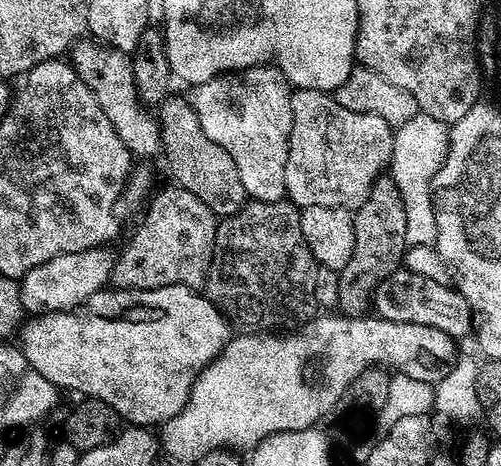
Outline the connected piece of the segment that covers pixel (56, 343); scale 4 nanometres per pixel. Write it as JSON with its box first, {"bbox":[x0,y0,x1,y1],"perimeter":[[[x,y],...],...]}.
{"bbox":[19,285,231,428],"perimeter":[[[167,285],[166,287],[156,287],[153,291],[135,291],[132,289],[102,289],[96,291],[91,298],[85,300],[79,307],[73,307],[69,311],[46,311],[44,313],[34,314],[32,317],[24,320],[23,326],[19,332],[19,350],[27,357],[27,361],[47,381],[54,383],[62,392],[78,391],[78,396],[98,399],[111,409],[126,424],[139,427],[152,428],[153,423],[163,425],[169,419],[173,419],[180,411],[185,408],[185,403],[189,399],[189,394],[193,388],[193,383],[197,380],[203,368],[213,362],[221,350],[231,341],[231,324],[226,319],[225,314],[214,305],[200,290],[184,287],[183,285]]]}

